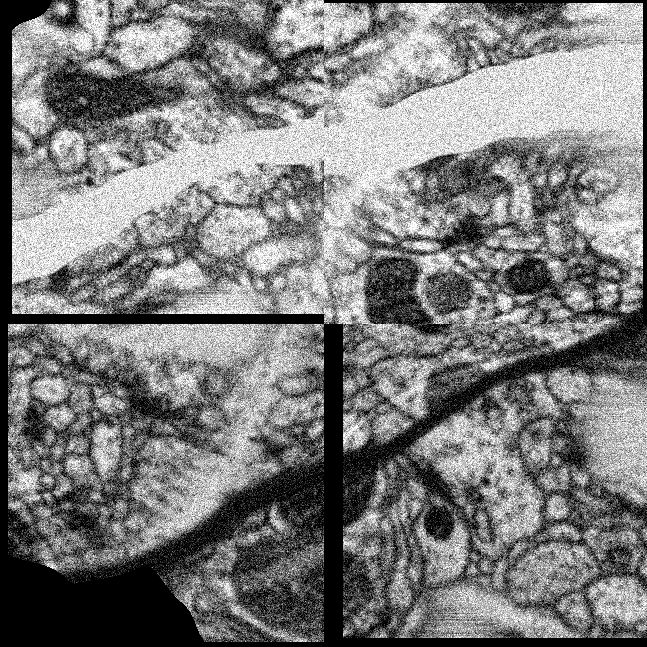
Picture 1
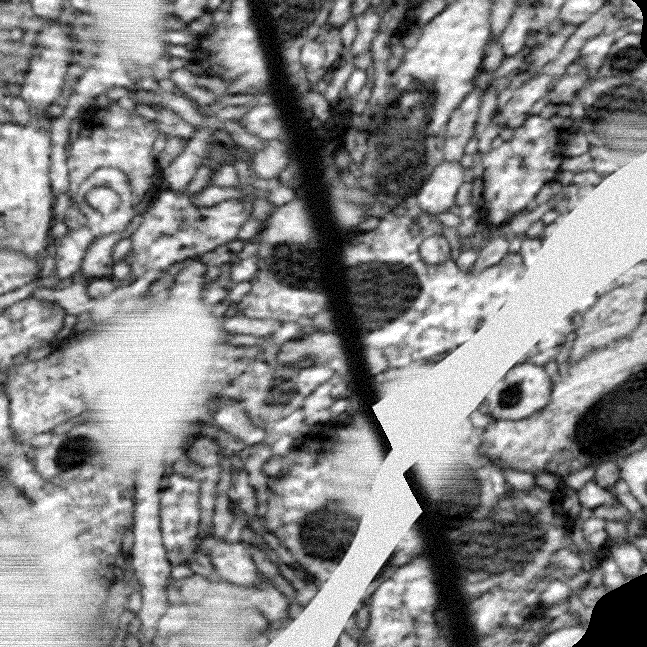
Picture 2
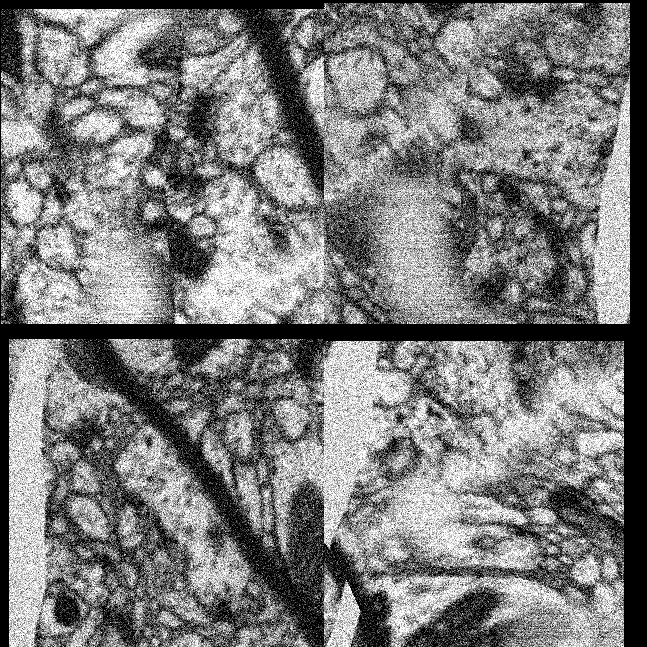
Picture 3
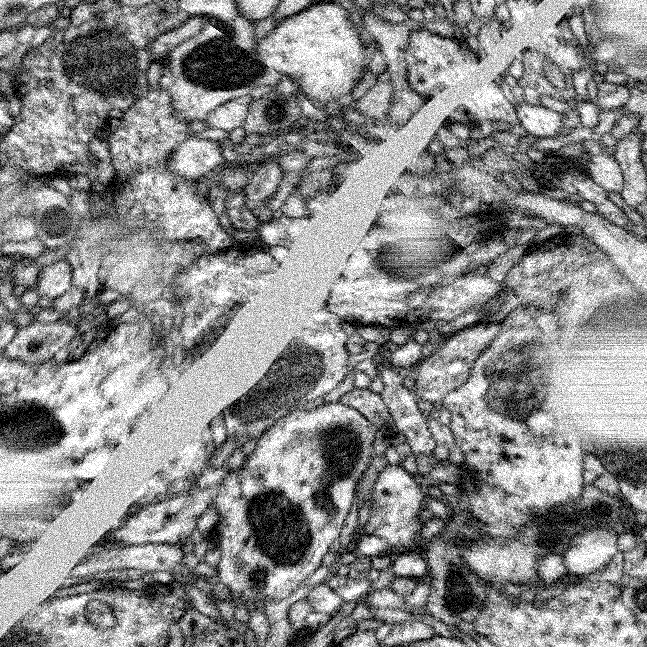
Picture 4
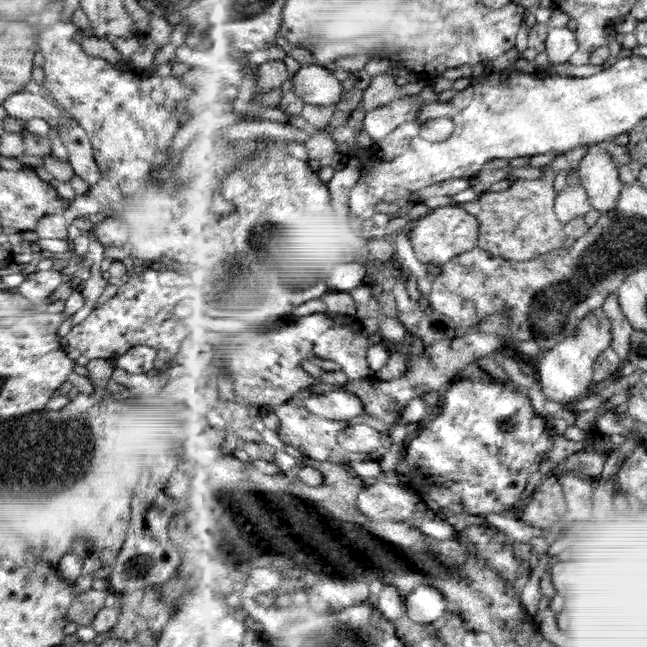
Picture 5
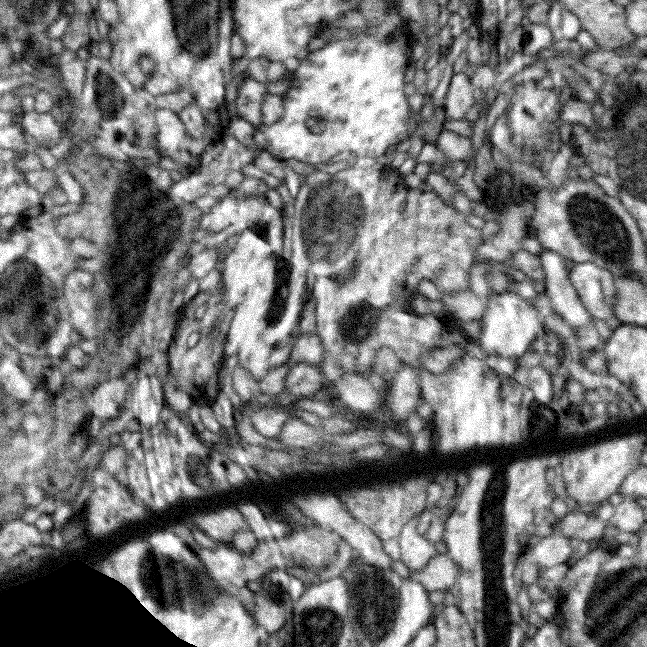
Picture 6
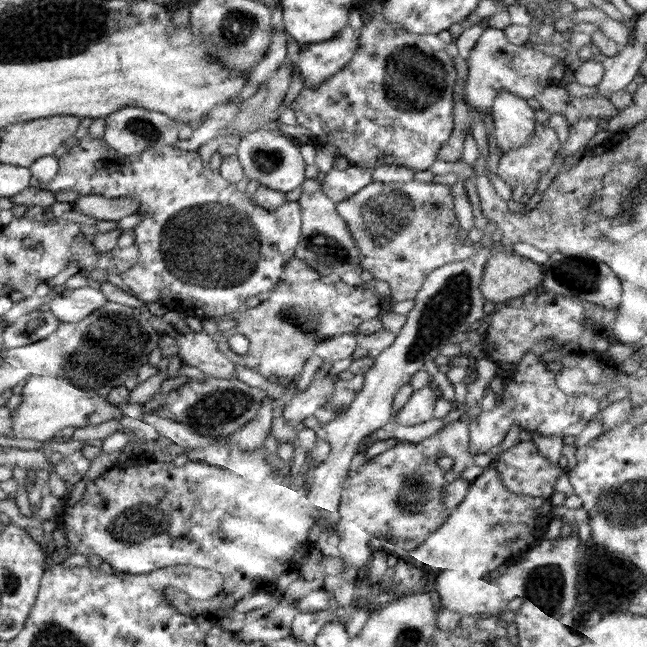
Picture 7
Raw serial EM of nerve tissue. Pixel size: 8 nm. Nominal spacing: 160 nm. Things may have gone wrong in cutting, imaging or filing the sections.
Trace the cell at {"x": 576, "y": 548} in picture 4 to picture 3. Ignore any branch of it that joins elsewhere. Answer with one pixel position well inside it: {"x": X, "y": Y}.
{"x": 388, "y": 387}

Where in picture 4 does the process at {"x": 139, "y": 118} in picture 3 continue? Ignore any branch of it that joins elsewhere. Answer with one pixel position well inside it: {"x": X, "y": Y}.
{"x": 632, "y": 166}

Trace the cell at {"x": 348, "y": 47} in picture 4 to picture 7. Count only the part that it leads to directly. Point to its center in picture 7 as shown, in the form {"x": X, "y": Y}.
{"x": 315, "y": 10}

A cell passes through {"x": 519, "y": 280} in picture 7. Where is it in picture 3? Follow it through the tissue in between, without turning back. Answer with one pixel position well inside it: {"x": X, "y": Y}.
{"x": 297, "y": 180}

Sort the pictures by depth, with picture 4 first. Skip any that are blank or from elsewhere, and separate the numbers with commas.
4, 3, 6, 5, 1, 2, 7

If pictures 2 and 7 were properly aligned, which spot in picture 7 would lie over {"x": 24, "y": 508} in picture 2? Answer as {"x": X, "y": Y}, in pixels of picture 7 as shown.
{"x": 643, "y": 251}

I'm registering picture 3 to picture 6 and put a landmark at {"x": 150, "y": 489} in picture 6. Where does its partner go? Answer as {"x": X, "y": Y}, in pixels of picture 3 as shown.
{"x": 451, "y": 416}

